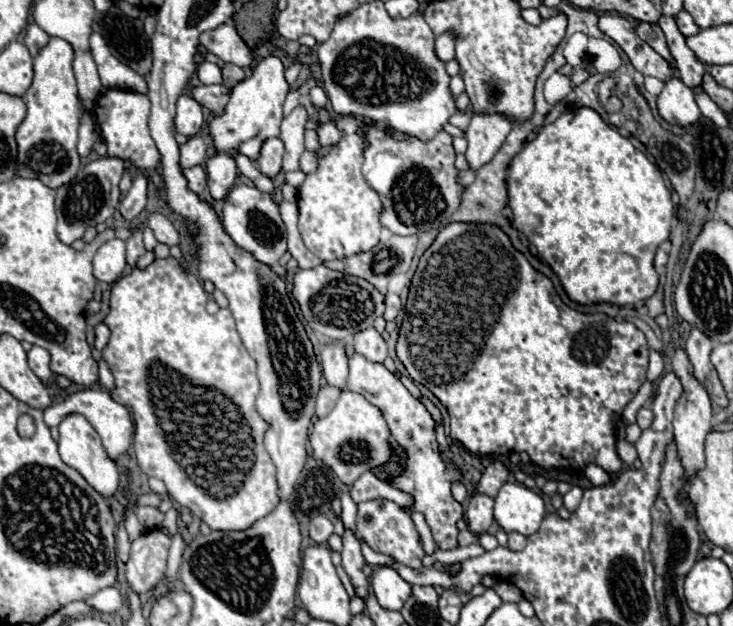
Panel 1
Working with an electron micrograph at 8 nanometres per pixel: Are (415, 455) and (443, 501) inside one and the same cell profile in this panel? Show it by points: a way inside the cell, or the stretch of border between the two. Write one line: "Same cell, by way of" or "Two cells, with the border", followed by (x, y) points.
Same cell, by way of (436, 478)

